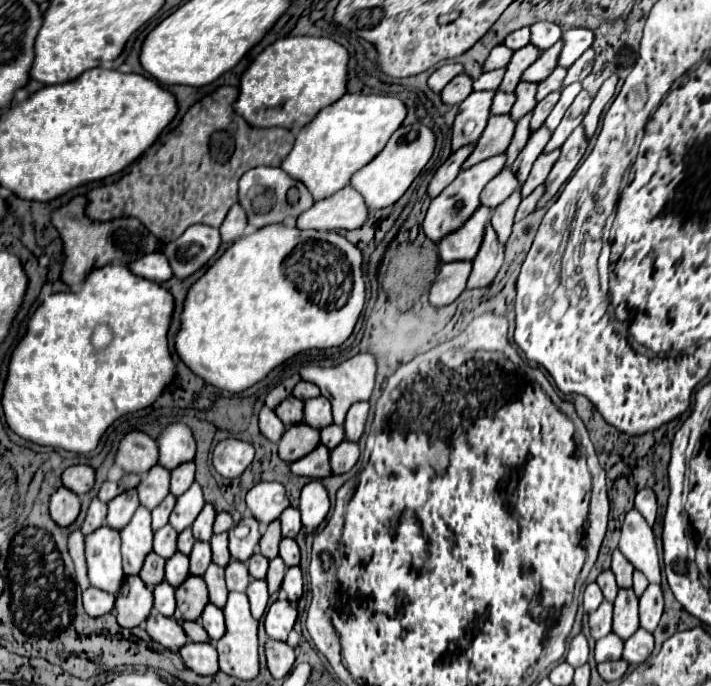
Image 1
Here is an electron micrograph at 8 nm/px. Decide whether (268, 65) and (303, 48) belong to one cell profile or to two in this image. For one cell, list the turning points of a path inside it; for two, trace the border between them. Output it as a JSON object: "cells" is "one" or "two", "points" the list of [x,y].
{"cells":"one","points":[[287,56]]}

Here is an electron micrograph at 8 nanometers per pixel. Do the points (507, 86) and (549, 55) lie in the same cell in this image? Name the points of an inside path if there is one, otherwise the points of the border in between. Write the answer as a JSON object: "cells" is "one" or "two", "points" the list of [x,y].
{"cells":"two","points":[[521,80],[521,76],[524,74],[524,71],[530,65],[532,65],[534,61],[536,61],[537,56],[540,56],[541,52]]}

